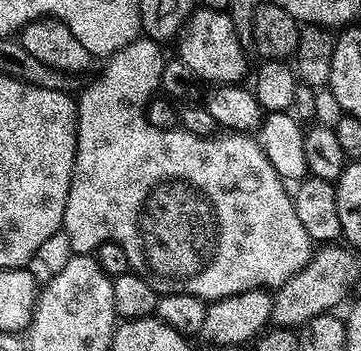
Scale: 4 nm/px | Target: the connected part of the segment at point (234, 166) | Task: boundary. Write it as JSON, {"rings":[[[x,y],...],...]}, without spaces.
{"rings":[[[139,36],[129,42],[124,48],[109,55],[105,59],[106,67],[87,84],[82,95],[77,95],[78,127],[76,128],[76,160],[72,168],[72,180],[68,188],[68,204],[64,204],[64,220],[62,230],[70,241],[71,251],[74,254],[90,254],[97,251],[103,242],[114,242],[124,248],[124,256],[128,258],[130,270],[143,279],[149,280],[155,287],[165,288],[171,294],[191,294],[203,300],[227,298],[233,294],[243,294],[249,290],[263,288],[277,288],[296,276],[312,257],[312,243],[308,232],[304,232],[304,224],[294,211],[294,200],[287,183],[279,178],[272,168],[270,161],[264,156],[262,146],[257,137],[246,132],[222,132],[219,138],[203,136],[192,130],[171,128],[162,130],[154,126],[146,118],[146,108],[152,99],[159,93],[162,81],[162,67],[164,55],[163,47],[154,39]]]}

